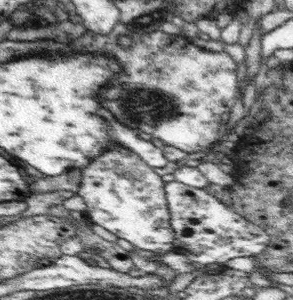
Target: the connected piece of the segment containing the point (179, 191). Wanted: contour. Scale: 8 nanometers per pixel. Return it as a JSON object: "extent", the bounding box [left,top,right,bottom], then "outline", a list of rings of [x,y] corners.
{"extent":[165,182,269,265],"outline":[[[166,182],[165,194],[170,214],[170,225],[174,230],[173,246],[188,259],[201,265],[219,262],[225,264],[236,256],[256,256],[269,244],[265,229],[247,220],[232,207],[207,193],[205,189],[187,186],[181,182]]]}

